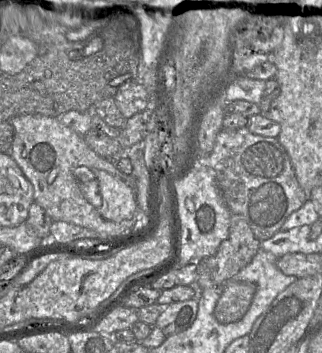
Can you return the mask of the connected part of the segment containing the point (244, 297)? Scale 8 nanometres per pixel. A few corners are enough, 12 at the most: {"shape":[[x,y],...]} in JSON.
{"shape":[[227,281],[214,309],[220,324],[241,320],[254,283]]}

